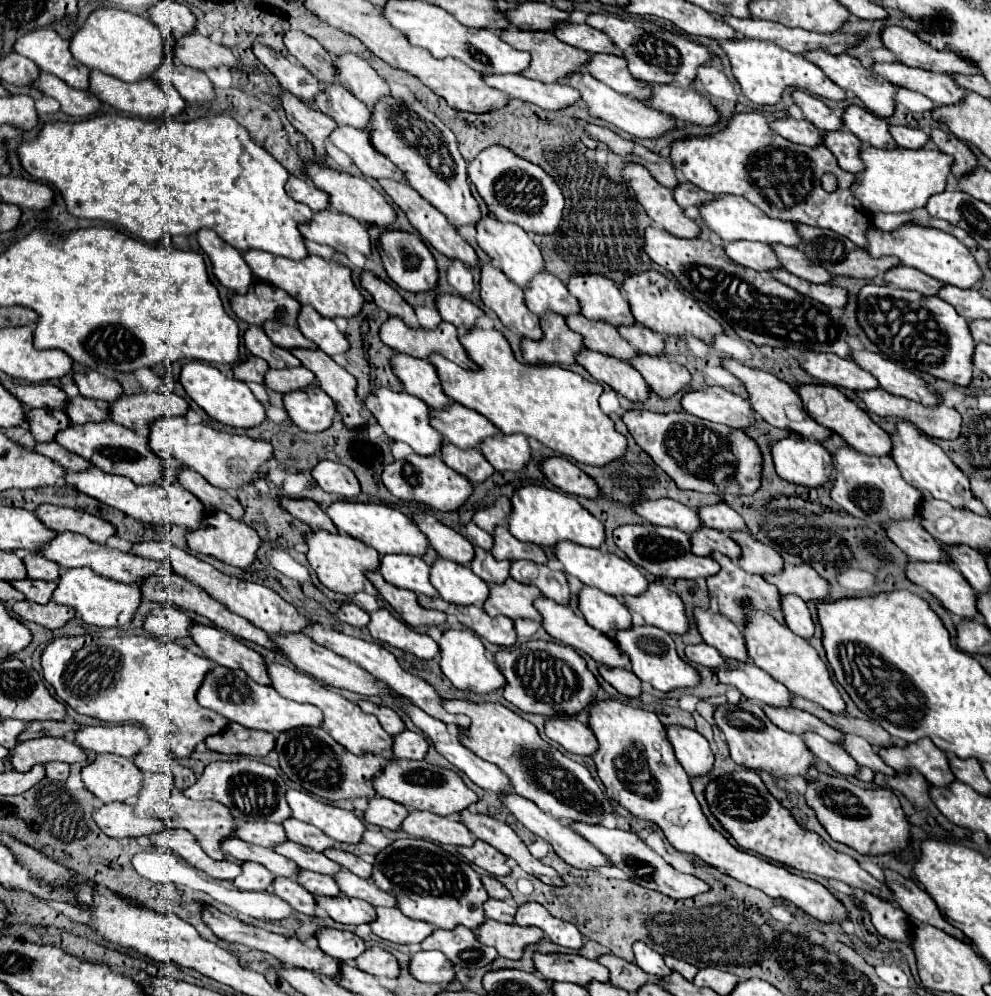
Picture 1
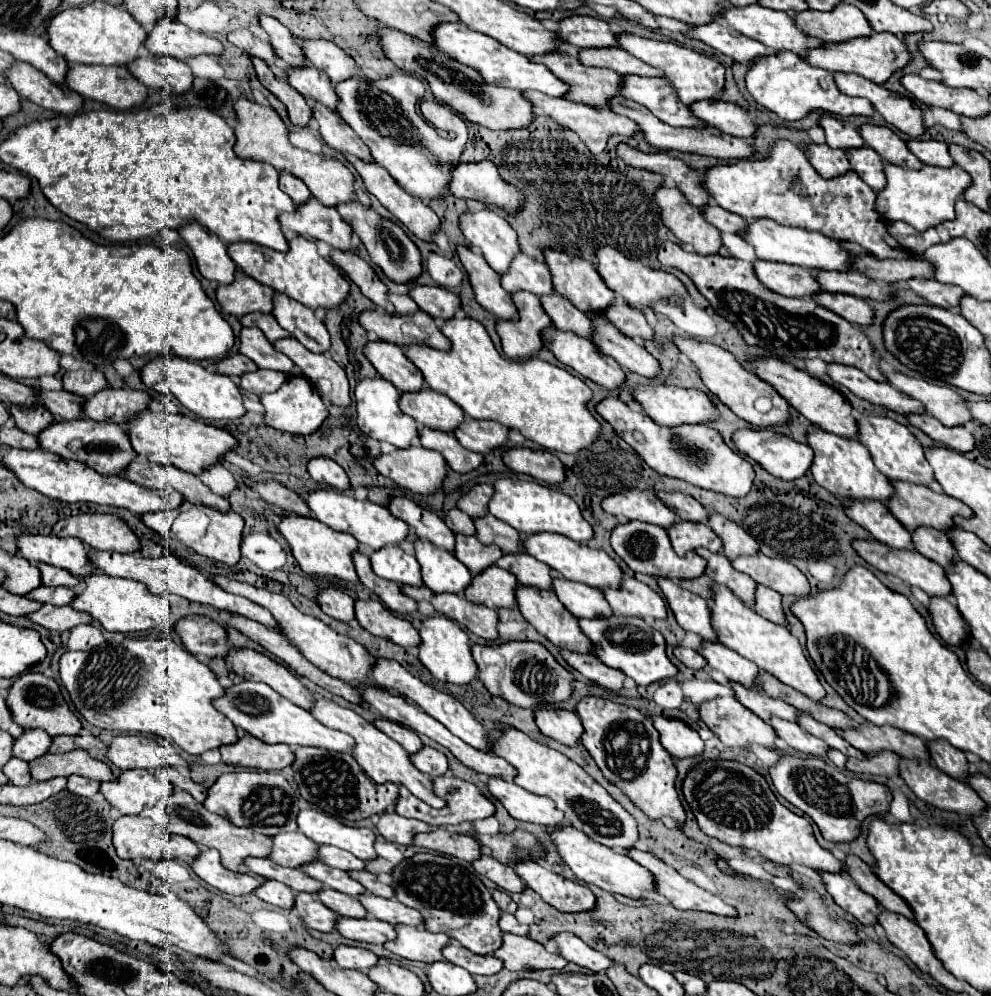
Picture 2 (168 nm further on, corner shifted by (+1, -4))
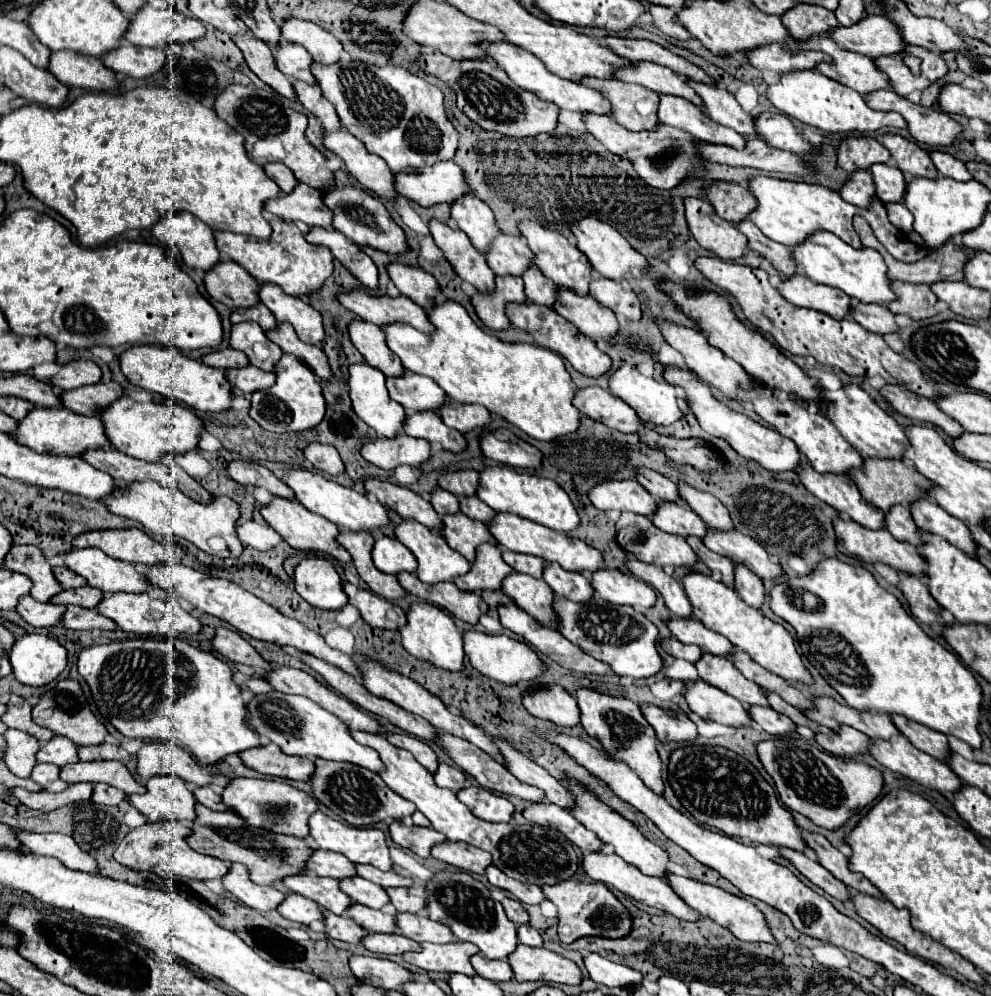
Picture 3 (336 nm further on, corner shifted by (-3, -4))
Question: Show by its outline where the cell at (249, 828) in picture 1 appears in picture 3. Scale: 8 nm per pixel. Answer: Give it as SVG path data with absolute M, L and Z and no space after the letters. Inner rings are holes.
M314 850L314 854L308 860L306 872L312 872L316 876L328 876L328 878L344 880L344 878L356 876L356 864L352 864L346 856L340 856L338 852Z

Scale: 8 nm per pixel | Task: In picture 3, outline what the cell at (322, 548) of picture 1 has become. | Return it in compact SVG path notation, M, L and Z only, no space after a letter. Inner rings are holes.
M274 496L268 506L260 508L260 514L264 520L296 550L306 550L306 552L318 552L324 556L332 556L340 562L350 562L350 554L336 542L338 528L330 520L324 520L324 516L316 516L314 512L308 512L300 502L288 500L288 498L278 498Z

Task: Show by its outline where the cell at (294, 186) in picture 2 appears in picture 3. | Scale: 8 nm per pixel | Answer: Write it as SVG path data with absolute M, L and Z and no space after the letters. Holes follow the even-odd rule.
M266 164L264 166L264 172L266 172L266 176L268 178L272 178L276 184L278 184L278 188L284 192L284 194L288 194L288 192L292 192L292 188L298 184L298 180L294 178L294 174L284 166L284 164Z

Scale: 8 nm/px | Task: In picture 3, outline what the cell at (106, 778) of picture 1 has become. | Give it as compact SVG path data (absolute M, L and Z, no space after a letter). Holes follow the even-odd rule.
M154 776L148 780L146 794L128 796L150 822L162 820L194 820L196 798L188 784L178 776Z

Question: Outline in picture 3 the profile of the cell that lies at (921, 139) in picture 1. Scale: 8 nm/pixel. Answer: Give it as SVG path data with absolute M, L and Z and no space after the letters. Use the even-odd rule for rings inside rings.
M930 152L930 158L934 162L934 166L938 168L938 172L946 178L954 178L958 182L968 182L972 180L972 174L968 172L966 164L962 164L960 160L956 160L954 156L946 154L946 152Z

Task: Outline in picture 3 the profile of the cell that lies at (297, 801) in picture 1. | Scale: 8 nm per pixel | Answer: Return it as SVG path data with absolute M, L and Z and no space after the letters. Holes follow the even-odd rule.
M316 812L310 818L310 836L316 840L320 850L330 850L330 852L340 852L344 854L348 860L356 862L356 864L370 864L382 872L392 870L392 860L390 860L390 852L386 846L386 838L384 832L378 828L356 828L356 826L348 826L342 824L338 820L328 818L322 812Z

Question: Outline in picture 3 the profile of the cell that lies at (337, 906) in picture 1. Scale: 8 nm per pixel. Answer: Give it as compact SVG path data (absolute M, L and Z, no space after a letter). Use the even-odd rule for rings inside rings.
M368 934L362 940L362 944L364 948L376 954L398 954L398 956L402 956L404 952L416 952L416 948L420 948L418 942L408 940L402 934Z

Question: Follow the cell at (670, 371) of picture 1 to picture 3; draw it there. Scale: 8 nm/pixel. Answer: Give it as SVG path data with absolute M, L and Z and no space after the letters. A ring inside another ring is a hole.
M558 286L554 310L578 326L592 340L606 340L618 332L618 320L612 310L596 304L592 296L578 296L570 288Z

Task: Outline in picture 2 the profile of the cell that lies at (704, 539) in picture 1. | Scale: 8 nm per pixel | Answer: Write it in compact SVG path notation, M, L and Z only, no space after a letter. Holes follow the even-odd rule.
M678 522L668 528L668 536L672 540L672 548L680 556L696 548L708 548L712 552L722 550L722 540L702 522Z

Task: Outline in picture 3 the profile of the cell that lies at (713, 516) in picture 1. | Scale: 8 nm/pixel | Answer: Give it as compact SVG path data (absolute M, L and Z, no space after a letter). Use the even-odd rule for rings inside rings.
M640 468L636 472L636 480L656 498L656 500L672 500L672 502L682 502L678 496L678 488L672 480L668 480L666 476L652 472L648 468Z

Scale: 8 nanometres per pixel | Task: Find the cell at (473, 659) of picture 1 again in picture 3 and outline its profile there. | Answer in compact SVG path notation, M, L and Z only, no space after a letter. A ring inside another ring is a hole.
M414 602L410 604L406 612L406 626L398 628L402 636L402 646L418 660L430 660L434 666L446 668L446 670L460 670L464 660L464 648L462 648L462 634L456 630L452 618L440 610L438 606L430 602Z

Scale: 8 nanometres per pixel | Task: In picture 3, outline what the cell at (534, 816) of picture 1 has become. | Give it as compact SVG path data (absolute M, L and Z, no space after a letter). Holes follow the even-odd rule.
M586 852L584 854L584 860L582 860L582 866L586 870L586 874L598 882L604 882L606 886L610 888L616 888L620 890L622 894L646 904L646 906L654 906L654 908L660 908L668 914L674 914L676 918L680 920L686 920L686 922L696 922L700 920L700 912L696 912L694 908L690 908L670 886L666 880L662 878L656 878L656 876L646 876L642 874L636 866L624 862L618 854L606 854L606 852Z

